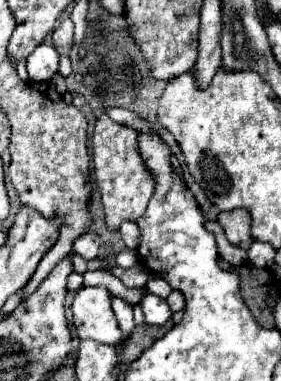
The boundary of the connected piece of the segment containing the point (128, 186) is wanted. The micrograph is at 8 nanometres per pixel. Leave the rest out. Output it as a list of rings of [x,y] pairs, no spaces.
[[[100,116],[94,128],[94,168],[96,184],[102,194],[106,222],[110,228],[118,228],[124,220],[136,220],[144,214],[148,200],[154,192],[154,178],[142,164],[138,154],[138,134],[128,126],[120,126],[110,116]]]

